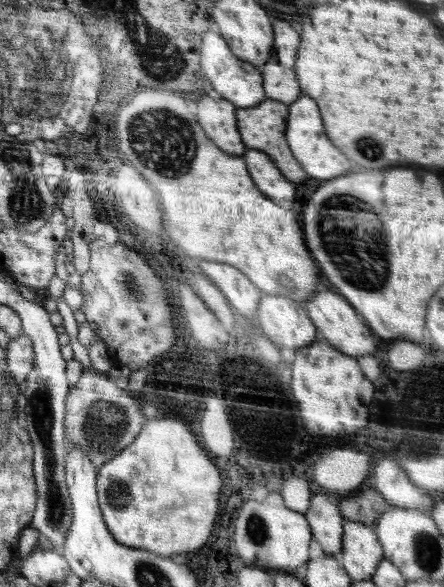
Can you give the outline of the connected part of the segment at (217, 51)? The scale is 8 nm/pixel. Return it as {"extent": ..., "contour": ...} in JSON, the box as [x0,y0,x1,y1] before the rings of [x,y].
{"extent":[200,32,266,108],"contour":[[[206,32],[202,38],[202,48],[200,48],[200,56],[202,56],[202,70],[206,74],[206,78],[212,82],[212,88],[226,100],[230,100],[232,104],[240,106],[240,108],[250,108],[260,104],[262,100],[266,100],[264,90],[262,90],[262,74],[248,62],[238,60],[228,44],[214,32]]]}

